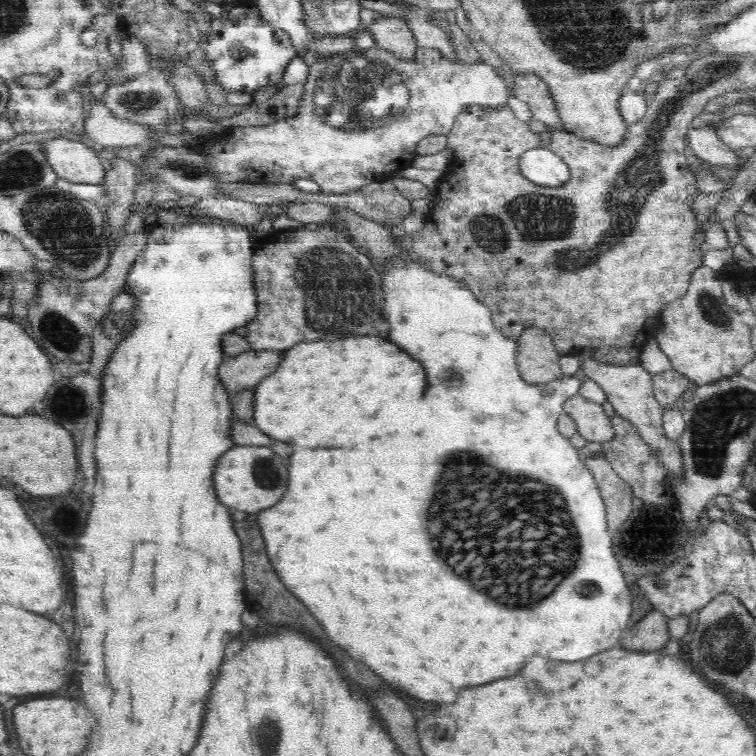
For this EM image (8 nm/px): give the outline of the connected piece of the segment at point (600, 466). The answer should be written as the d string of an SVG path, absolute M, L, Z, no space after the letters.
M597 454L584 460L586 468L593 474L601 497L606 505L607 528L620 528L632 514L634 495L629 484L620 478L609 460Z

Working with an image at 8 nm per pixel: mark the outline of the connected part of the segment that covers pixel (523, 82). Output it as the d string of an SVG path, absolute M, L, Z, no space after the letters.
M534 73L514 75L513 94L522 103L526 103L533 118L549 126L551 130L564 130L555 102L548 85Z

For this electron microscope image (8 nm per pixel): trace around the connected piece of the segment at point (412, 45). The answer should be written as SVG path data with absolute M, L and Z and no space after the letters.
M369 18L367 29L375 40L375 46L391 52L400 60L412 60L418 44L412 31L400 18Z

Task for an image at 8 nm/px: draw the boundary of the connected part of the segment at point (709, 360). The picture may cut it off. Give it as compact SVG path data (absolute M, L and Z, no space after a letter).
M702 265L692 273L688 290L678 299L665 305L661 312L661 327L653 334L660 350L666 354L672 369L697 386L704 386L720 378L739 375L739 371L755 359L752 346L752 332L742 321L742 316L725 302L722 282L718 273Z

